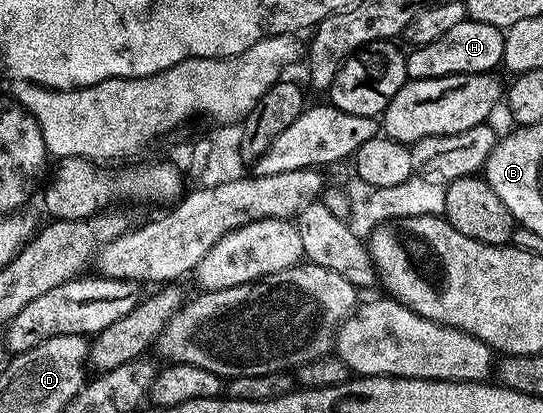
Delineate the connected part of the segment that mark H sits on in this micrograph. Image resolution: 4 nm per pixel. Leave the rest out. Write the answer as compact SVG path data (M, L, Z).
M466 19L459 26L447 30L443 38L435 38L430 44L419 44L405 57L405 74L408 79L443 78L455 74L471 74L472 72L493 72L496 64L505 59L505 32L495 26L487 26L487 22L475 22Z

